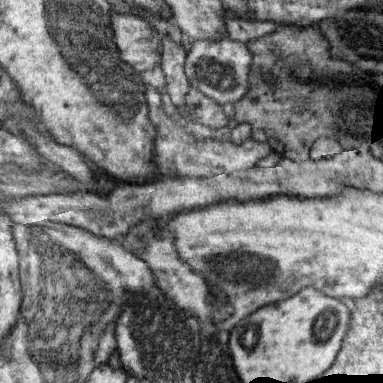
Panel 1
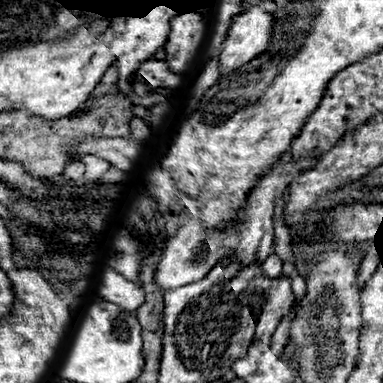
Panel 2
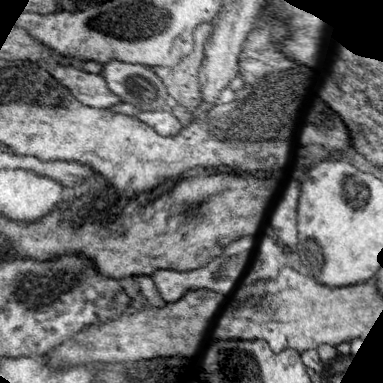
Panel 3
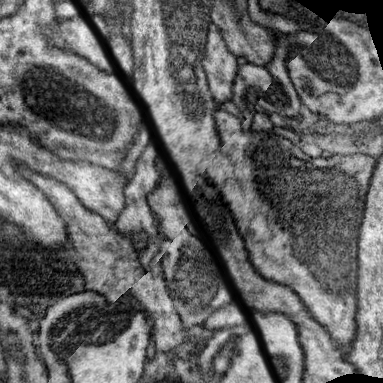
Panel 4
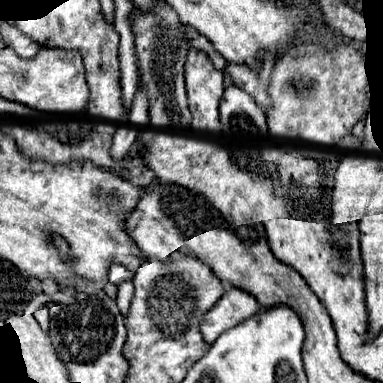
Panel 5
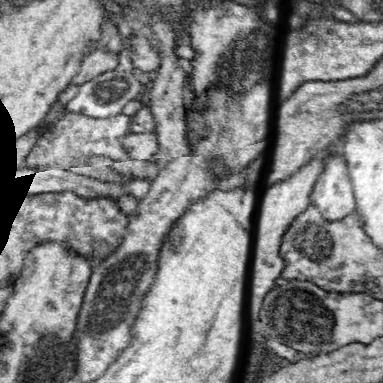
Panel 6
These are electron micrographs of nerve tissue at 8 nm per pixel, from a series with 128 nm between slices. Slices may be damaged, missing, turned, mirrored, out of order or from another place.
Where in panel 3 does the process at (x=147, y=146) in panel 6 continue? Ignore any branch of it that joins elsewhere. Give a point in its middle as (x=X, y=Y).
(x=166, y=122)

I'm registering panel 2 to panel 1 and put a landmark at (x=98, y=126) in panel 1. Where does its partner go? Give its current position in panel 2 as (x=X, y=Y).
(x=246, y=129)

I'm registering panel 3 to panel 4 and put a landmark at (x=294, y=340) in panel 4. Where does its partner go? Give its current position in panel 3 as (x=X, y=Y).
(x=347, y=179)

